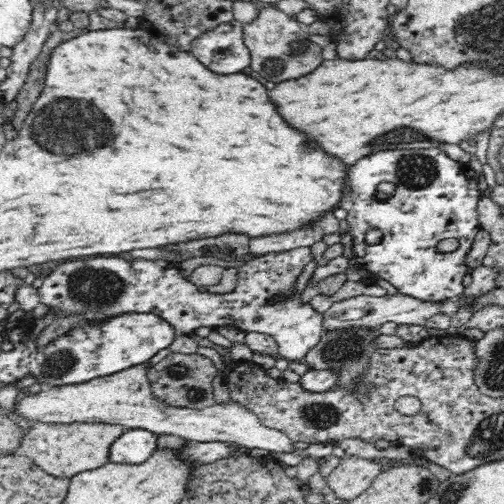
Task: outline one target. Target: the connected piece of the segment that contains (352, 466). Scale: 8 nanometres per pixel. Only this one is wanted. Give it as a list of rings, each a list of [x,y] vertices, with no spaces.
[[[344,455],[326,481],[334,492],[332,496],[350,501],[370,488],[372,481],[384,472],[385,468],[382,467],[382,461]]]

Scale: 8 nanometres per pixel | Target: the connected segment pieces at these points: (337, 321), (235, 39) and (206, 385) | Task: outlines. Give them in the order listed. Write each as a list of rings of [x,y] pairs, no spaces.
[[[397,295],[385,296],[354,296],[346,298],[342,302],[334,303],[327,312],[324,312],[324,331],[348,329],[350,326],[363,326],[366,329],[380,329],[385,322],[395,322],[397,325],[422,325],[434,316],[442,315],[445,319],[450,319],[458,309],[465,306],[462,296],[440,302],[440,304],[427,304],[420,302],[416,298]]]
[[[234,18],[194,38],[189,52],[218,74],[236,74],[252,64],[249,48],[243,41],[242,23]]]
[[[172,352],[157,362],[149,370],[149,381],[155,396],[170,406],[201,410],[217,404],[214,400],[213,386],[218,370],[214,362],[199,353],[184,354]]]

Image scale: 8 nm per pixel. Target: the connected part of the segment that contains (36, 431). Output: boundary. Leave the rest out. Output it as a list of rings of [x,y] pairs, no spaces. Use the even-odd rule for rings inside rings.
[[[32,421],[30,425],[30,430],[22,432],[19,452],[32,459],[48,474],[67,479],[85,470],[92,470],[110,462],[110,447],[126,431],[122,425],[104,423],[46,424],[45,422]]]

